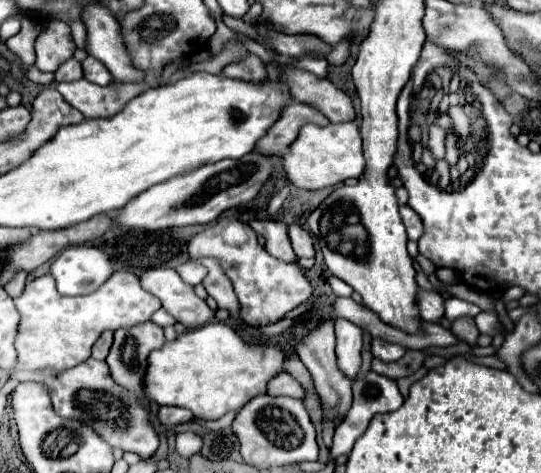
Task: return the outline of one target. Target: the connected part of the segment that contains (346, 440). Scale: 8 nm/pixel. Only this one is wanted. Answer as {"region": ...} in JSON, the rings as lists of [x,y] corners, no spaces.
{"region":[[[369,371],[365,379],[361,381],[355,381],[353,383],[353,405],[345,417],[345,421],[335,429],[335,437],[333,437],[333,447],[331,447],[331,453],[335,457],[339,455],[347,455],[353,447],[353,443],[367,431],[369,427],[369,421],[377,415],[377,413],[391,413],[395,409],[399,409],[403,405],[403,395],[399,393],[399,387],[397,387],[397,381],[395,379],[389,379],[385,375],[379,375],[379,373],[373,373]]]}

